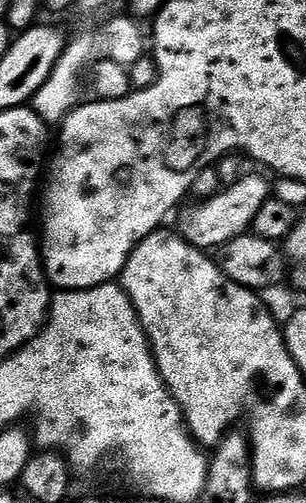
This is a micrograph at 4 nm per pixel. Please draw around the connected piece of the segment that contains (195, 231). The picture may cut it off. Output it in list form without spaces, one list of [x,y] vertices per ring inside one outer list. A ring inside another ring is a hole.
[[[241,176],[240,180],[217,192],[216,195],[192,202],[196,204],[190,205],[189,208],[181,207],[178,212],[179,235],[184,237],[186,243],[193,244],[201,250],[218,249],[226,242],[230,242],[230,238],[245,235],[251,229],[258,210],[270,199],[270,184],[261,176]]]

